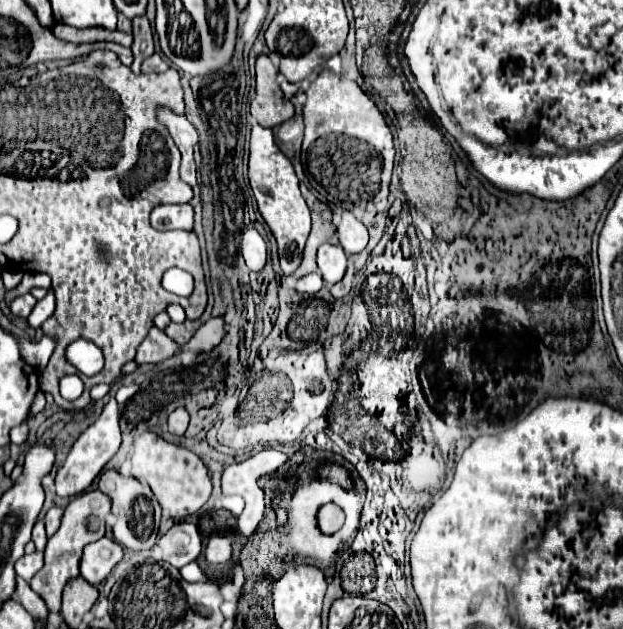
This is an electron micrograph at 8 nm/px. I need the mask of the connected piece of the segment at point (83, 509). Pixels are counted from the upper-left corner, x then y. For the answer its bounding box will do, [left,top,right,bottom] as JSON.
[31,491,111,613]

